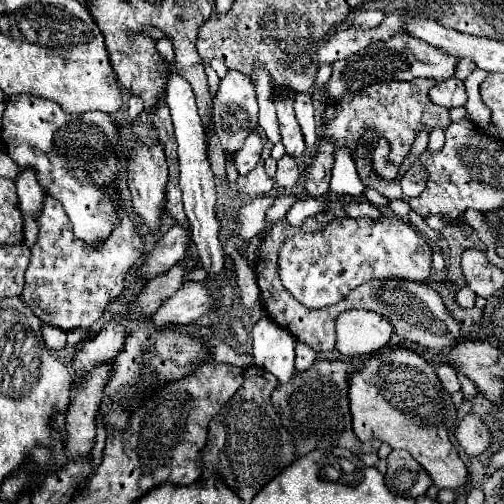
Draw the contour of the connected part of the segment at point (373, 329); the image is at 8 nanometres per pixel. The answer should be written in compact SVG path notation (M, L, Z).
M349 310L335 320L335 350L347 358L365 358L381 350L393 336L389 320L369 310Z

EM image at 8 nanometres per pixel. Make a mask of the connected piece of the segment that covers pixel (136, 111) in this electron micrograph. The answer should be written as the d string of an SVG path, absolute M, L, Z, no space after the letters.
M129 96L129 102L127 102L127 114L131 120L139 120L143 112L143 100L139 96Z

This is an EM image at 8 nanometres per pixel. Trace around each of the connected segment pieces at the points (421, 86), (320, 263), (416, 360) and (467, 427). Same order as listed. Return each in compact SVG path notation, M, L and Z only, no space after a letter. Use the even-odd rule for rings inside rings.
M417 78L411 82L401 82L401 80L375 82L373 86L367 86L361 92L343 94L335 102L335 106L325 108L325 114L323 114L325 122L323 122L323 134L321 134L323 140L319 140L319 148L315 156L311 156L311 162L307 166L303 194L323 196L327 192L329 180L331 180L331 168L335 162L335 150L339 146L347 146L349 152L355 154L365 130L373 130L373 138L369 140L369 144L373 144L371 148L375 148L379 138L385 138L389 142L391 152L387 156L387 162L395 166L401 166L421 128L425 128L427 132L431 132L433 128L445 130L451 124L449 110L431 102L429 88L433 88L433 84L435 80L429 80L429 78Z
M385 214L381 220L371 218L337 218L327 228L311 234L295 234L279 248L279 280L287 292L307 308L325 308L343 300L353 288L369 280L401 278L425 282L431 270L431 246L427 240L405 220Z
M383 348L377 358L363 360L363 368L349 380L353 430L363 442L379 438L393 450L409 450L427 470L437 488L457 490L467 484L467 466L449 440L457 410L443 390L433 364L405 348Z
M469 414L460 421L455 436L469 456L479 456L491 446L491 434L476 414Z

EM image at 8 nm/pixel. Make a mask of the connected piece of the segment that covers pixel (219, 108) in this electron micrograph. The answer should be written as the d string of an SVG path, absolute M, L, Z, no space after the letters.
M229 70L227 76L219 84L219 92L215 94L213 100L213 122L215 122L215 132L217 138L223 146L223 154L233 162L235 152L243 148L243 140L257 128L257 98L255 98L255 86L247 76L241 72Z

